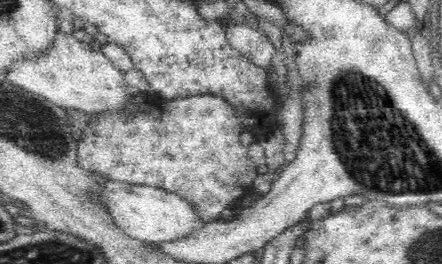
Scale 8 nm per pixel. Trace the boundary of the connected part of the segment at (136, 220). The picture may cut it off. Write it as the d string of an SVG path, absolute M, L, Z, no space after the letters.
M108 180L105 186L100 186L100 190L103 205L107 207L107 213L115 219L115 226L123 229L132 239L154 244L173 242L193 234L195 230L209 223L199 219L197 211L193 209L193 203L161 188Z

